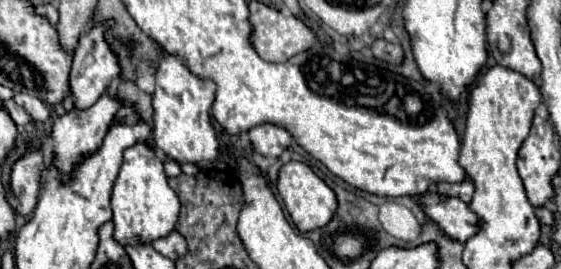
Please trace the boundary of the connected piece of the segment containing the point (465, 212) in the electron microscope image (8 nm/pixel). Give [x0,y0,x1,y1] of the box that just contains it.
[416,192,478,242]

